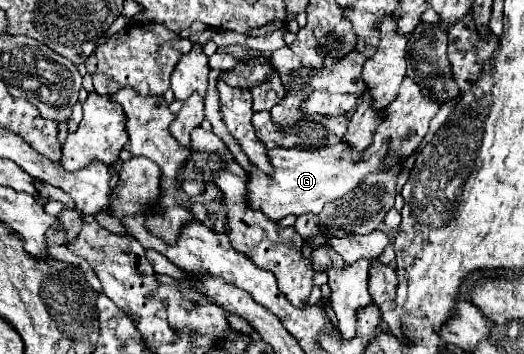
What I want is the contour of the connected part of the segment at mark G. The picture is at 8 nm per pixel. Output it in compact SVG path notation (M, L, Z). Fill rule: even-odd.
M335 144L331 148L317 148L317 150L299 150L299 148L283 148L277 146L267 150L267 158L273 166L271 174L261 172L257 166L251 168L249 182L247 182L247 204L253 210L261 210L269 220L277 222L287 214L319 214L323 206L331 200L341 198L349 190L357 188L365 174L377 172L381 168L381 148L377 158L363 156L363 152L349 150L349 146Z

